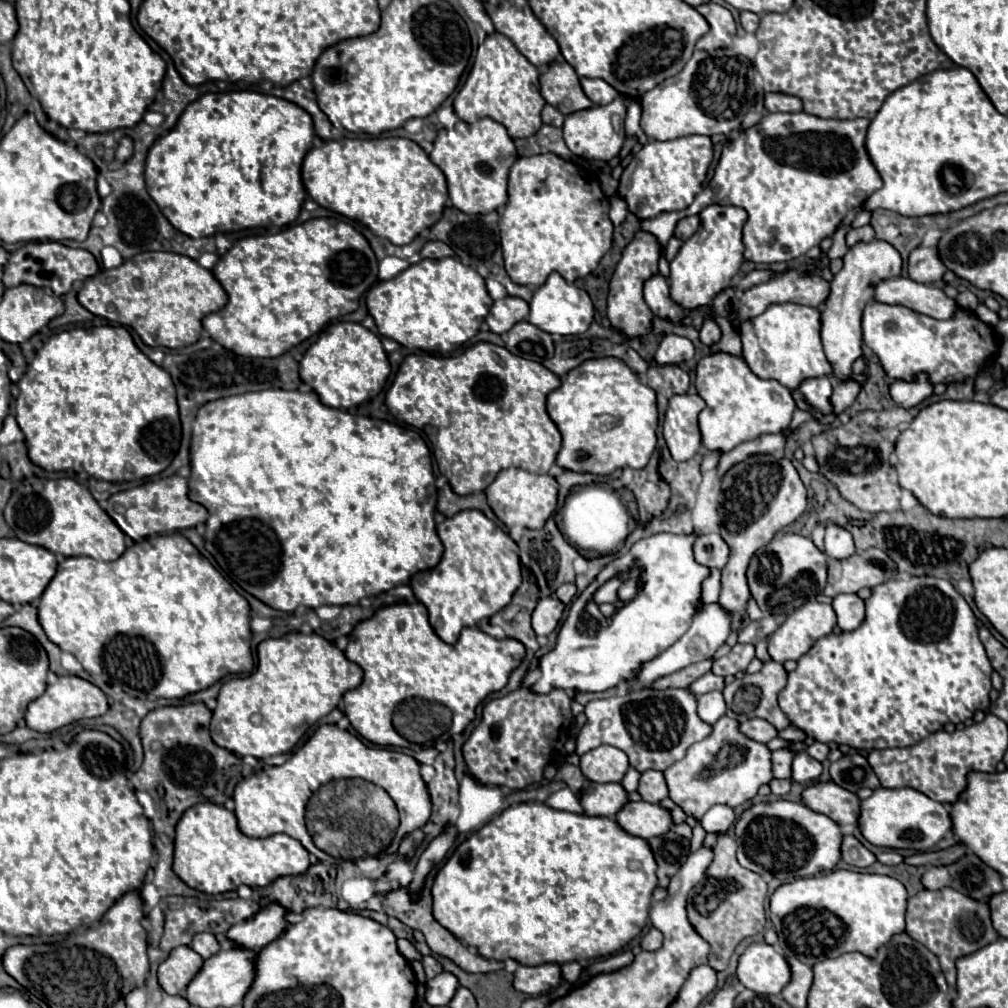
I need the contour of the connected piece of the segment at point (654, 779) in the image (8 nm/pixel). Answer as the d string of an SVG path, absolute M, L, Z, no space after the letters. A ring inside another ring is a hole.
M660 770L642 772L638 792L640 792L642 800L652 802L652 804L658 804L662 798L666 798L668 796L668 786L666 786L664 772L660 772Z

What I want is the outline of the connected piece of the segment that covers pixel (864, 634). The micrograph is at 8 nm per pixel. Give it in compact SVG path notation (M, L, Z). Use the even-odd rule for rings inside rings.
M922 576L922 578L910 578L910 580L894 580L894 582L886 582L886 584L876 586L872 596L866 600L866 620L864 620L864 624L854 632L842 632L840 636L828 634L828 636L820 638L812 646L812 650L798 660L798 668L788 674L788 684L780 692L778 704L794 726L804 730L808 736L816 738L818 742L824 742L824 744L838 742L838 744L848 744L848 746L858 748L858 750L906 748L906 746L914 746L916 742L920 742L928 734L942 730L942 726L946 722L958 724L958 722L964 722L964 720L972 718L976 710L988 710L988 704L990 704L988 692L992 690L990 674L992 674L992 666L990 666L986 650L984 650L984 646L978 638L976 616L974 616L972 608L968 606L968 602L956 592L956 588L948 580L934 578L934 576Z

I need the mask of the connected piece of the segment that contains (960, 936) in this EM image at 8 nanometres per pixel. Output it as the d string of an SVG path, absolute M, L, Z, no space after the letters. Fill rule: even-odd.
M920 890L916 896L908 898L908 914L906 914L906 934L934 952L940 960L942 972L950 988L956 988L956 966L954 962L962 956L968 956L994 940L998 940L998 932L990 920L988 902L978 902L968 898L956 890Z

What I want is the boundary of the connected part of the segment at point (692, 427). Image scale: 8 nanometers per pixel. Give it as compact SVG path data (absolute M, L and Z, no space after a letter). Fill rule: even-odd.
M674 394L670 398L664 420L664 438L676 462L690 460L702 448L698 414L704 406L706 404L698 394Z

